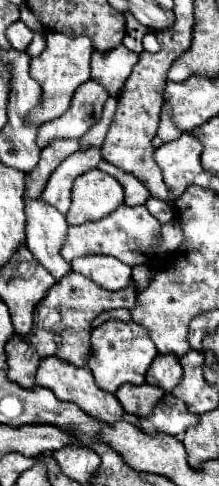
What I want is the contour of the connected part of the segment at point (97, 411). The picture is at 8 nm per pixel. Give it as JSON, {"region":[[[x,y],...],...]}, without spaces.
{"region":[[[45,358],[41,364],[39,364],[39,370],[37,370],[37,386],[43,386],[43,388],[49,388],[59,400],[65,400],[65,402],[75,402],[83,412],[91,414],[93,418],[101,420],[101,422],[107,422],[107,424],[115,424],[115,422],[131,422],[135,426],[139,426],[139,418],[133,416],[133,414],[127,414],[121,406],[119,406],[119,400],[115,398],[115,394],[109,394],[105,390],[101,390],[97,384],[95,384],[95,378],[91,374],[89,368],[77,368],[73,364],[65,364],[65,362],[59,362],[57,358]]]}

